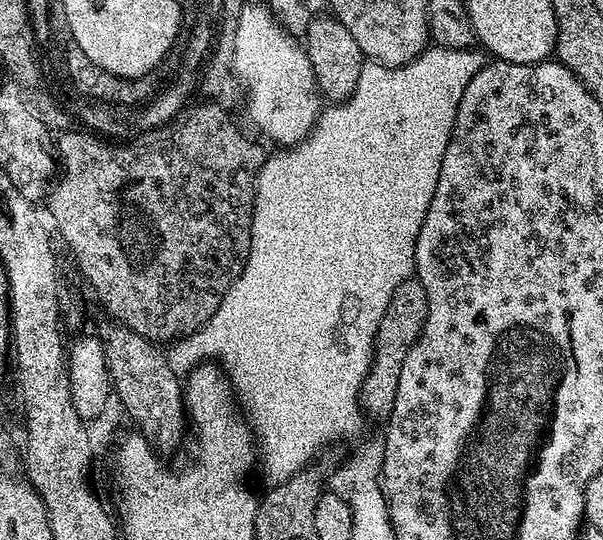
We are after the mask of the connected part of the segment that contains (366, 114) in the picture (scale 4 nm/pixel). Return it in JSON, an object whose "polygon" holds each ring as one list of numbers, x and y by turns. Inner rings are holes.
{"polygon":[[428,47,414,61,409,61,406,65,379,65,377,63,363,64,360,71,360,83,356,83,356,91,344,102,331,104,330,109,323,108,318,114,318,119,314,126,310,128,310,133,298,144,283,148,278,154,267,156,266,161,262,165,262,170,258,173,258,189,254,193,254,218,252,219,252,239,250,240,250,254,244,263,244,267,240,271,240,275,230,284,228,291,224,295,224,299,220,303,220,307,216,311,216,315,212,315,212,319,197,333,193,333,190,337,179,338,173,342,165,350,168,363,179,375,189,374,192,363,202,363,209,359,211,362,217,363,222,372,230,379,230,386,234,389,235,398,246,418,250,423,250,428,254,430,257,448,260,450,260,473,267,477,270,485,279,485,284,483,292,475,298,473,299,467,306,467,311,464,310,461,325,445,330,445,333,441,350,441,353,437,358,437,362,433,362,417,364,418,364,410,360,404,362,395,362,384,370,370,370,361,374,358,374,336,380,327,380,319,384,319,384,311,388,311,388,299,392,299,392,291,396,291,396,287,400,287,400,283,404,283,404,279,408,279,414,273,414,252,416,251,416,239,418,232,422,226,424,215,428,211,428,207,432,203,432,195,436,191,436,183,440,179,440,163,444,163,444,151,450,142,452,135,452,127,456,119,456,111,460,103,460,95,464,95,464,87,468,87,468,83,472,79,472,75,476,75,476,71,480,71,484,64,484,57,481,52,474,53,473,48,468,49,444,49,441,47]]}

